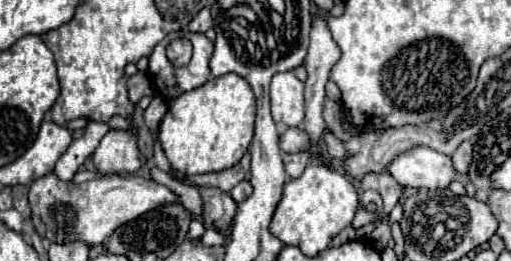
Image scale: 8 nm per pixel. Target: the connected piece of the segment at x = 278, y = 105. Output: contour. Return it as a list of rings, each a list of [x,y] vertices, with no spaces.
[[[283,71],[271,79],[271,113],[273,121],[287,127],[297,127],[305,117],[303,83],[295,71]]]

